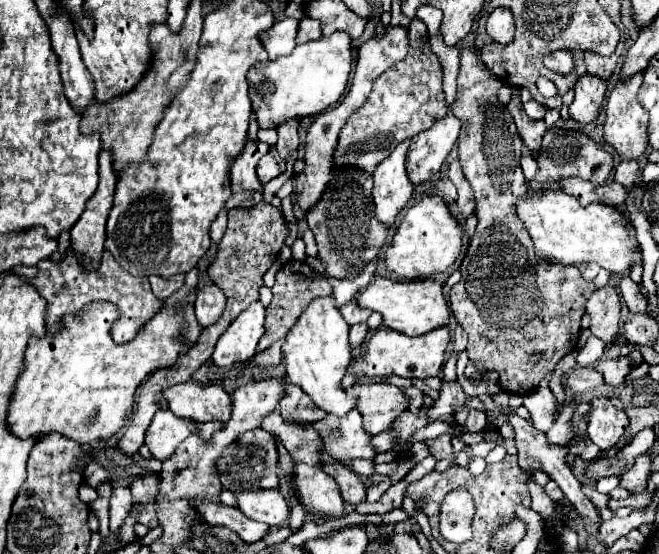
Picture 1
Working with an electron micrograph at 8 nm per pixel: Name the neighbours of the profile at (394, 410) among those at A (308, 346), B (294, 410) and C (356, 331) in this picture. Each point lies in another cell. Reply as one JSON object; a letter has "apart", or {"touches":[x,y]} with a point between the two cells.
{"A":{"touches":[352,394]},"B":"apart","C":"apart"}

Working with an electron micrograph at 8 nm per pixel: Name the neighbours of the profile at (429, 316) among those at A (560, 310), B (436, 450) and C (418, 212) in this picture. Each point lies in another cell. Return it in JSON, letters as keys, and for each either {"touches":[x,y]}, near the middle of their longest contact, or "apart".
{"A":{"touches":[448,302]},"B":"apart","C":{"touches":[412,279]}}

